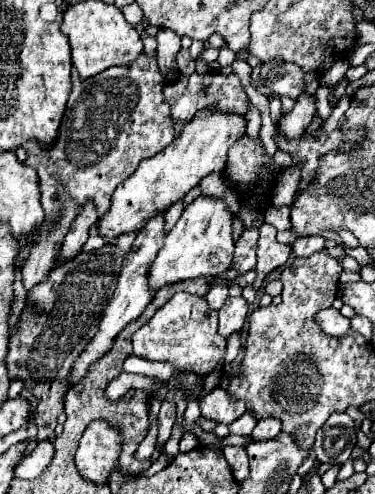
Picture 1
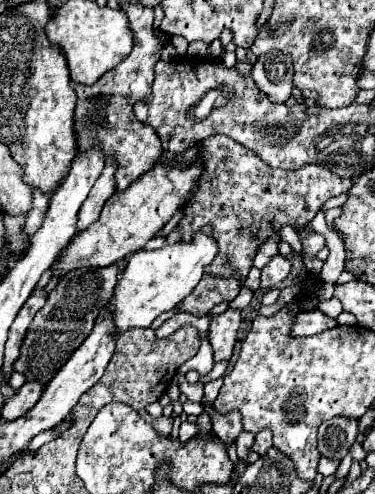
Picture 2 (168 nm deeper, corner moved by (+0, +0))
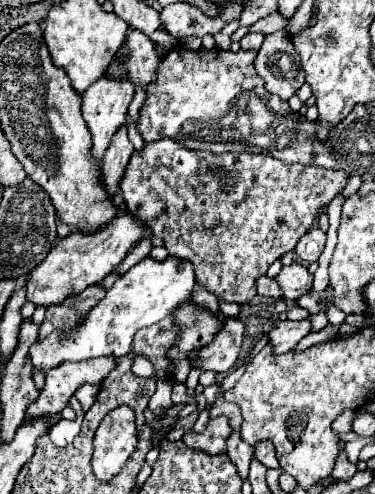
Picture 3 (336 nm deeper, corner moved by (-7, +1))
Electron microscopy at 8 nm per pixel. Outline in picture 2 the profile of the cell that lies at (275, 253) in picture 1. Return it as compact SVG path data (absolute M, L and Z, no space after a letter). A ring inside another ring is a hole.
M274 255L268 265L262 269L262 289L272 289L276 287L280 281L284 281L290 273L290 261L284 255Z

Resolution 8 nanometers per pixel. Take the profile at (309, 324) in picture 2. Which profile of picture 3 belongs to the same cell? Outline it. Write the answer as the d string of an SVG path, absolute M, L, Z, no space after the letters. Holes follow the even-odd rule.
M279 320L273 324L269 330L269 346L273 348L273 354L285 354L295 348L295 344L309 334L311 322L301 320L301 322L291 322L291 320Z

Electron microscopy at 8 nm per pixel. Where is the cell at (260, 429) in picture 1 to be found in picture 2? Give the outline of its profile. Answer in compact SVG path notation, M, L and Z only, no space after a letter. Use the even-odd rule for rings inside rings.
M268 429L258 431L258 433L256 433L256 439L254 439L254 447L252 447L252 449L254 449L258 455L264 455L270 447L272 447L272 431L268 431Z

